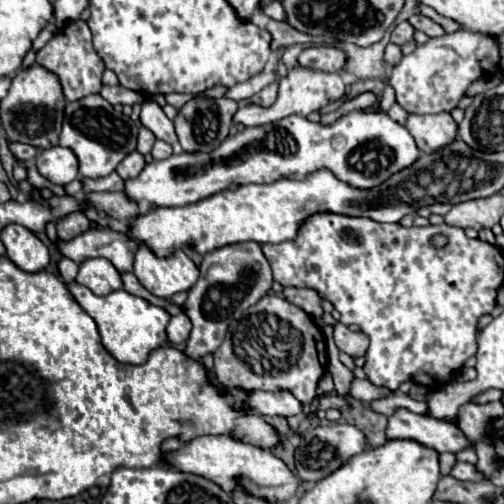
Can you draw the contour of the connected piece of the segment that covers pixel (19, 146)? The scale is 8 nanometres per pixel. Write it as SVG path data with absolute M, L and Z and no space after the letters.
M12 143L10 149L12 149L12 153L14 153L14 157L16 157L18 161L34 159L34 155L38 153L36 147L30 147L30 145L26 145L26 143Z

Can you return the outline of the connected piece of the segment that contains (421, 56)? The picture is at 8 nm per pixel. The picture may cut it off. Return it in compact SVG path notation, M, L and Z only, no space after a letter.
M460 29L456 33L446 33L442 37L430 39L428 43L418 45L410 55L404 55L402 61L390 71L390 85L396 91L396 101L408 113L452 111L468 87L498 67L500 61L502 55L498 35L482 35Z

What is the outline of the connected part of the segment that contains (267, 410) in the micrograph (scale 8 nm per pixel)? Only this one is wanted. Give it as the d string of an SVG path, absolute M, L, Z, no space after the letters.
M250 391L250 401L248 405L260 413L260 415L282 415L282 417L292 417L302 413L304 405L290 395L290 391Z

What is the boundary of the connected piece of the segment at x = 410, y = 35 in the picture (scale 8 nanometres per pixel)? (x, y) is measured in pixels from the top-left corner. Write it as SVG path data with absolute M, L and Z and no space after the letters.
M408 21L398 23L398 25L394 27L394 31L392 31L390 41L396 43L396 45L400 45L400 47L406 45L406 43L410 43L410 41L414 41L414 27L410 27Z

